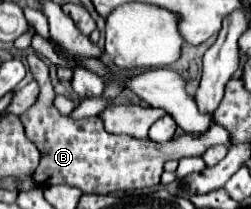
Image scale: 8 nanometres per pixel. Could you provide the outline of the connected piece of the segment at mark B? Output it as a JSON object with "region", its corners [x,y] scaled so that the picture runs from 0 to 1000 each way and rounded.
{"region":[[[112,263],[112,321],[159,407],[159,445],[143,493],[80,550],[96,598],[96,636],[167,732],[159,789],[127,828],[127,856],[159,885],[287,885],[311,895],[327,923],[438,923],[438,914],[518,914],[518,904],[574,904],[614,895],[637,876],[637,837],[653,823],[653,789],[669,761],[725,761],[725,751],[781,751],[805,742],[845,694],[908,694],[908,627],[876,598],[845,598],[813,646],[717,646],[669,684],[614,684],[614,675],[558,675],[510,646],[446,646],[422,636],[398,560],[335,560],[287,569],[255,560],[215,512],[215,426],[199,407],[191,321],[143,263]]]}

